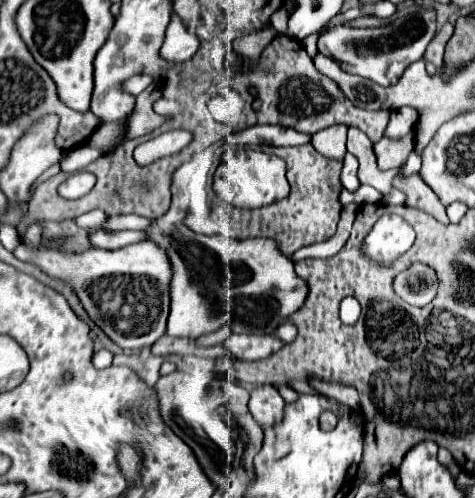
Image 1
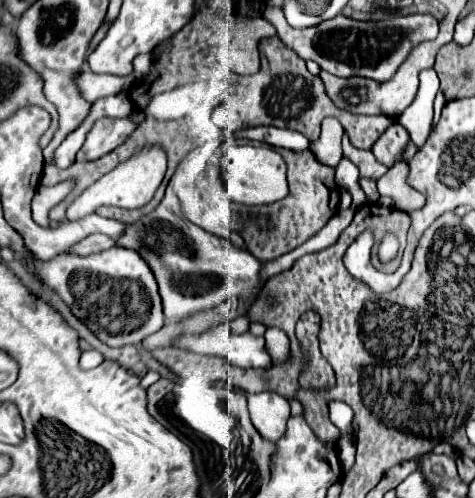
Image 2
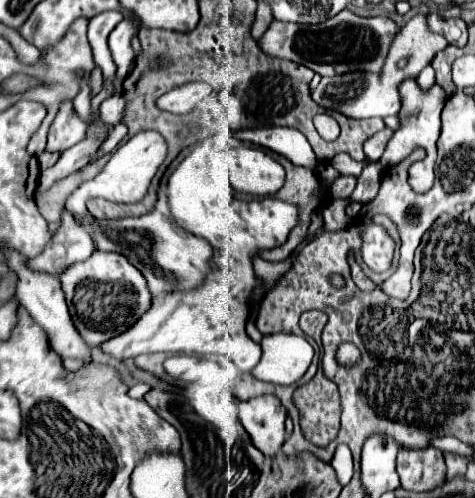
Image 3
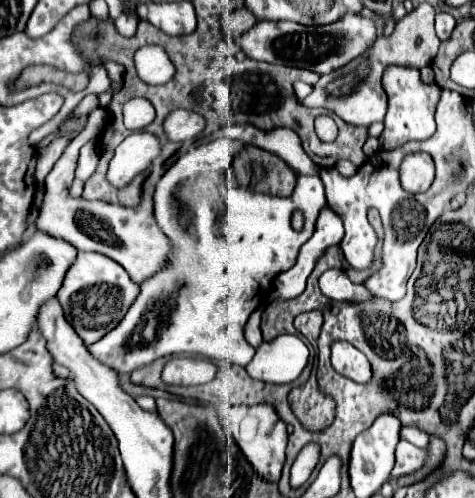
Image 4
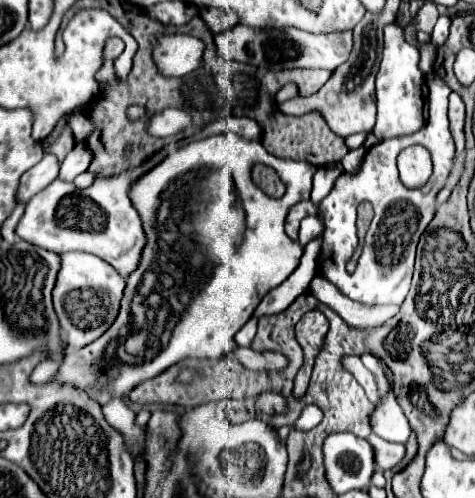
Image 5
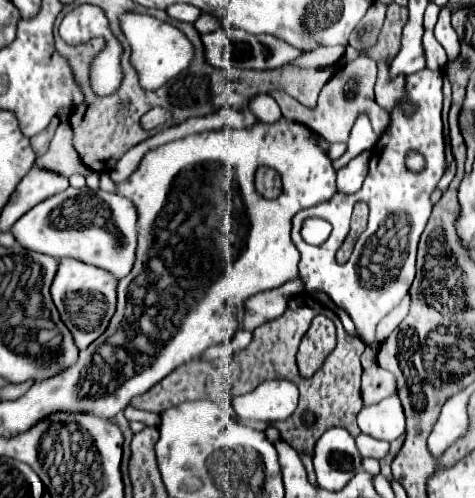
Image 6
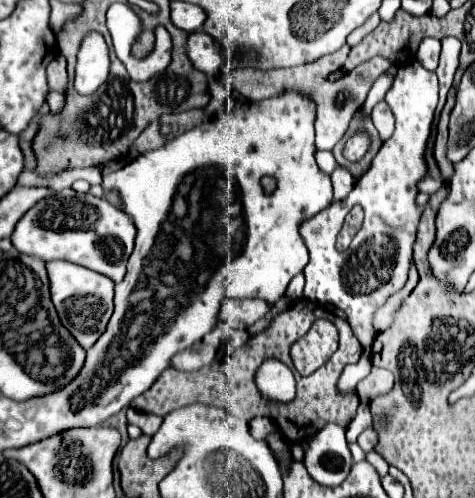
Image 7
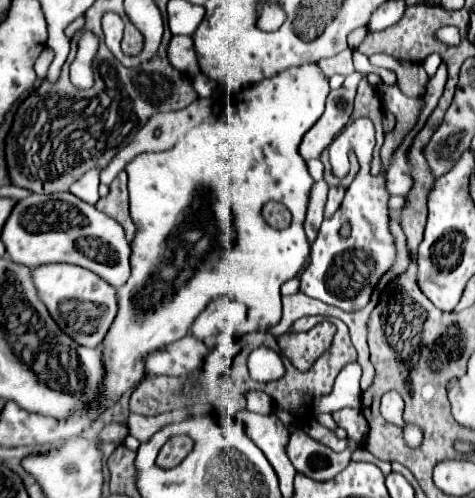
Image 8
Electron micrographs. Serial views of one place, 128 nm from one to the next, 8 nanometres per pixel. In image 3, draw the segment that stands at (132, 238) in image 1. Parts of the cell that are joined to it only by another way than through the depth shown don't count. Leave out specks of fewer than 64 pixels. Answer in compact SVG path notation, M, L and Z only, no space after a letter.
M64 212L62 224L52 232L52 240L44 246L40 256L28 258L26 264L32 272L44 272L50 276L60 276L64 268L86 260L96 250L90 234L76 226L72 216Z

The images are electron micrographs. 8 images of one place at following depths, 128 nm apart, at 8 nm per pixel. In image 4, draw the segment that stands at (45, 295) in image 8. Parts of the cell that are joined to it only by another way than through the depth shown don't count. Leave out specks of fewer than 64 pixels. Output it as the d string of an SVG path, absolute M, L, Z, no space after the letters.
M78 252L74 264L68 268L62 288L58 290L56 298L62 304L64 316L68 324L76 330L86 346L98 342L106 336L116 324L124 318L126 310L130 308L132 300L136 300L138 284L134 284L126 270L110 260L108 256L96 252Z

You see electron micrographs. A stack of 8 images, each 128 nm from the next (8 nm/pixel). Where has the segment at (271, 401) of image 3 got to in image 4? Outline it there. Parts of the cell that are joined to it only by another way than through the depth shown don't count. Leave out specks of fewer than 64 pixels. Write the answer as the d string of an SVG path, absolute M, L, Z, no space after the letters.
M221 400L216 402L216 412L220 416L220 422L226 430L226 434L238 444L240 452L248 458L250 466L254 468L254 472L268 482L278 482L280 474L282 474L282 466L286 460L286 442L288 442L288 434L286 434L286 424L278 418L276 410L268 404L256 404L256 406L233 405L225 406Z

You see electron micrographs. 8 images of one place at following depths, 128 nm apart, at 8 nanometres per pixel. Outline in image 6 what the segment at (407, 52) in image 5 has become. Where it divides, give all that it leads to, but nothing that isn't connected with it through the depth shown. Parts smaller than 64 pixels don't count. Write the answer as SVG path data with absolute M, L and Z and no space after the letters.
M378 62L376 102L390 112L404 96L404 76L398 76L398 78L390 80L388 78L388 68L390 68L388 62Z

